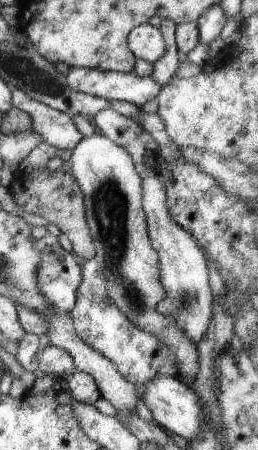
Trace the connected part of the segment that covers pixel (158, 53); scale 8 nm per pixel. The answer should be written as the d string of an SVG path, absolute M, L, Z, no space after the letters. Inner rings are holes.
M142 23L133 28L127 36L127 43L134 56L148 62L155 63L166 52L165 40L160 29L150 23Z

